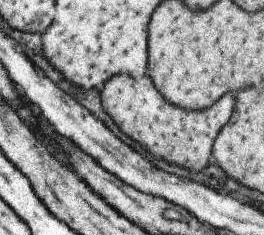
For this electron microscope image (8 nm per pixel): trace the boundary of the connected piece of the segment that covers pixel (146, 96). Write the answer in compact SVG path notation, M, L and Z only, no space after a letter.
M147 74L138 79L125 75L113 75L100 90L100 103L113 124L133 142L140 144L155 158L185 170L198 172L209 164L213 138L219 128L229 120L233 98L225 94L211 108L201 112L179 110L163 100Z

